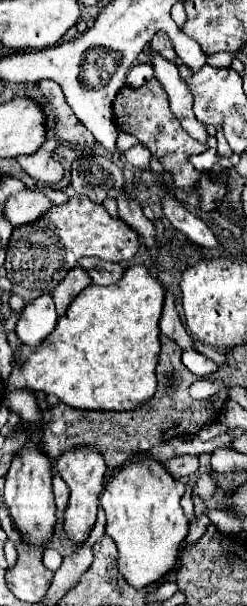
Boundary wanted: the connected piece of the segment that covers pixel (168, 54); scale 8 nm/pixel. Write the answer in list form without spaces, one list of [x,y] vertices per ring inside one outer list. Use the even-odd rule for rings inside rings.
[[[157,32],[157,34],[153,36],[149,48],[151,48],[151,52],[157,52],[157,54],[161,54],[163,58],[167,58],[167,60],[171,60],[171,62],[177,60],[175,48],[173,48],[173,44],[171,44],[171,40],[169,40],[169,36],[167,36],[165,32]]]

